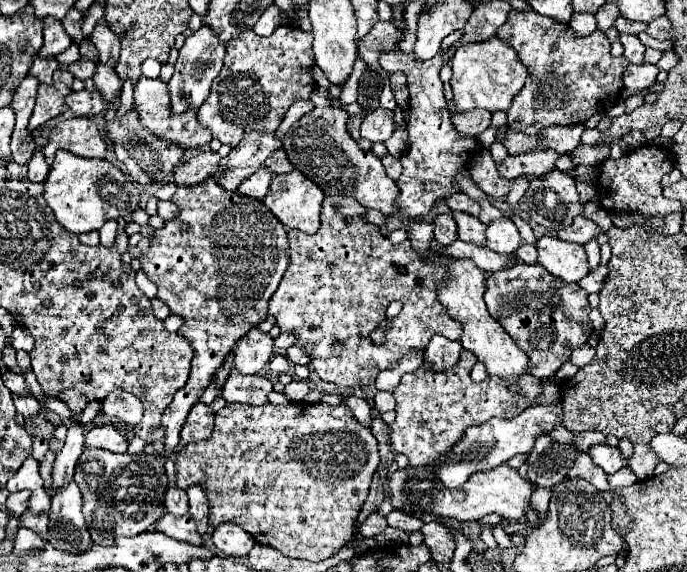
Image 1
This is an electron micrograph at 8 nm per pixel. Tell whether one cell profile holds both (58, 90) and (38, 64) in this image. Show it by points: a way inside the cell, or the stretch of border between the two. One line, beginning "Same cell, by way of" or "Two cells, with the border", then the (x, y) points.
Two cells, with the border (40, 84), (51, 84), (55, 80), (56, 70), (60, 69), (61, 67)

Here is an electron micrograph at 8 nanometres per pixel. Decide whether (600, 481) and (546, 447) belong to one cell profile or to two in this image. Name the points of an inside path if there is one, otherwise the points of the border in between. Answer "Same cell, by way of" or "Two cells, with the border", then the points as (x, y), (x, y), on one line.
Two cells, with the border (568, 478), (568, 474), (570, 473), (570, 470), (575, 466), (575, 461), (577, 460), (578, 454), (580, 452)

